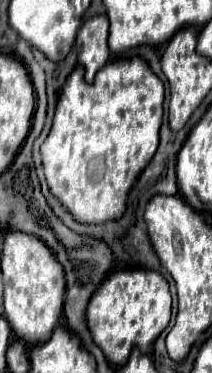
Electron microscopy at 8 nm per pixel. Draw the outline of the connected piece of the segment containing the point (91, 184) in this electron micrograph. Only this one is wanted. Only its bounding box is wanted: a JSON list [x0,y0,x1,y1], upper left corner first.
[40,57,164,225]

